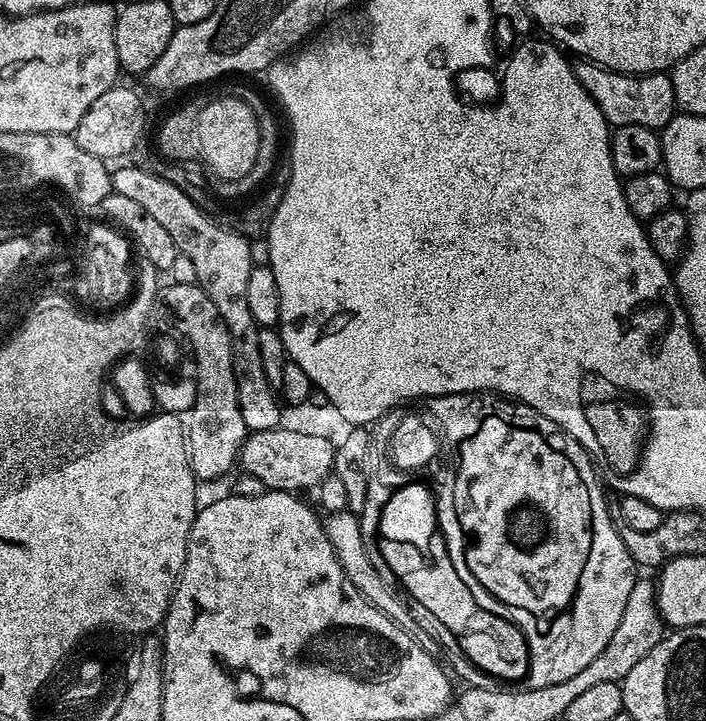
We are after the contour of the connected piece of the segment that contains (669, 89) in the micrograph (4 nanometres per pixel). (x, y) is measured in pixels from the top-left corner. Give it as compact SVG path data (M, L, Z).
M580 62L575 65L580 85L594 98L594 102L608 119L609 125L637 124L663 130L677 111L672 77L668 74L629 74L602 68L599 64Z

